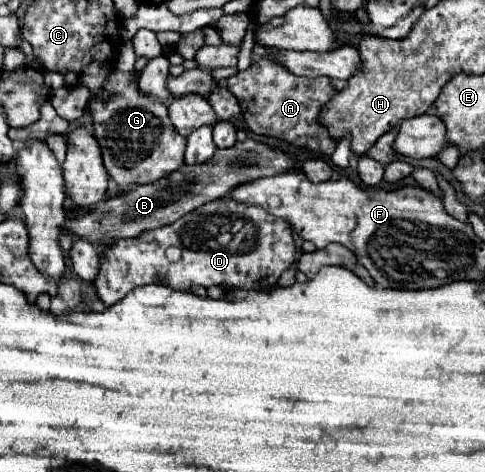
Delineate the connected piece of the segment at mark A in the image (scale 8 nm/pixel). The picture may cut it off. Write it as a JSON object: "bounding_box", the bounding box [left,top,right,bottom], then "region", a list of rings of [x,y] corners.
{"bounding_box":[227,43,337,157],"region":[[[255,43],[251,51],[251,65],[245,71],[237,71],[233,77],[229,77],[227,89],[239,99],[245,123],[251,131],[289,139],[291,143],[307,147],[309,151],[321,157],[331,155],[335,151],[337,139],[333,139],[319,121],[321,109],[337,93],[329,77],[297,77],[291,71],[287,71],[277,59],[273,59],[269,47]]]}

